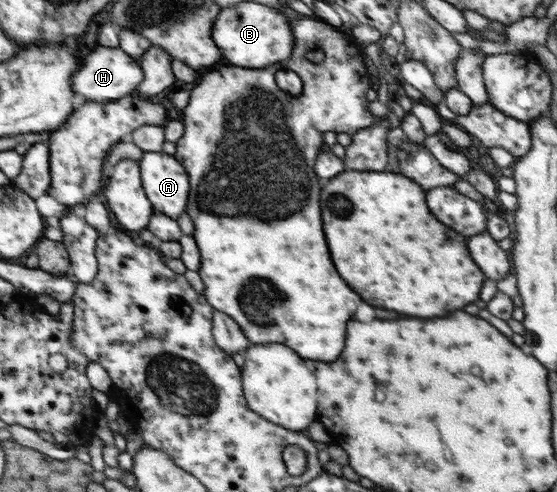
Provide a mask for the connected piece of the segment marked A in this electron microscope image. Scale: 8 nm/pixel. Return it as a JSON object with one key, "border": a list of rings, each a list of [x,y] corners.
{"border":[[[146,152],[139,160],[145,192],[156,212],[177,220],[188,212],[189,173],[174,155]]]}

